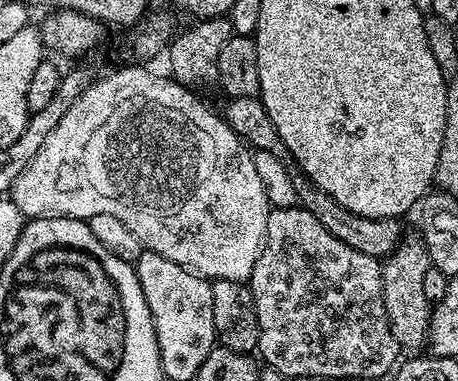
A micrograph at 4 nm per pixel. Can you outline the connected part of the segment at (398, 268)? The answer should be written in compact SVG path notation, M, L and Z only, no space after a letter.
M405 238L391 255L383 260L380 276L382 277L382 297L386 305L386 317L390 333L400 343L401 348L423 348L428 342L428 326L432 320L433 304L428 302L424 291L424 279L426 269L433 267L432 258L428 256L428 250L423 238Z

